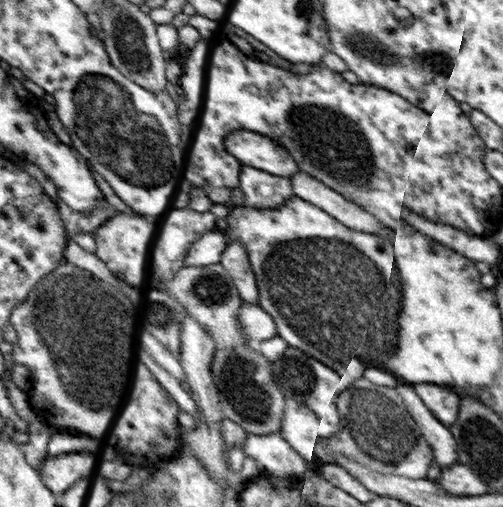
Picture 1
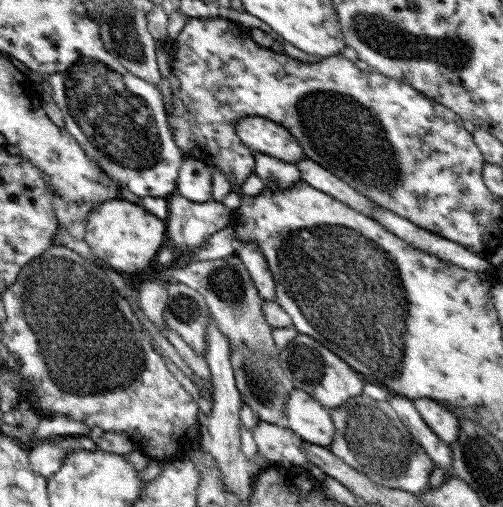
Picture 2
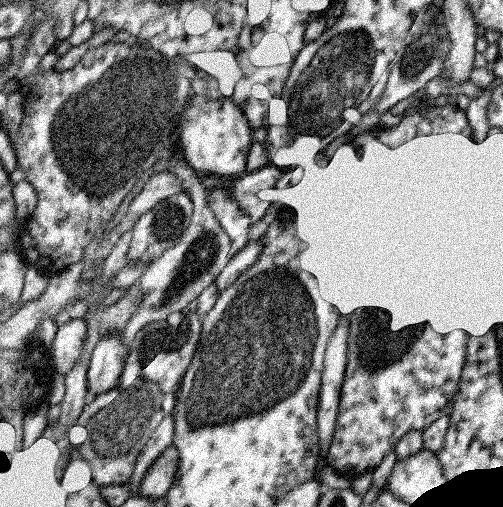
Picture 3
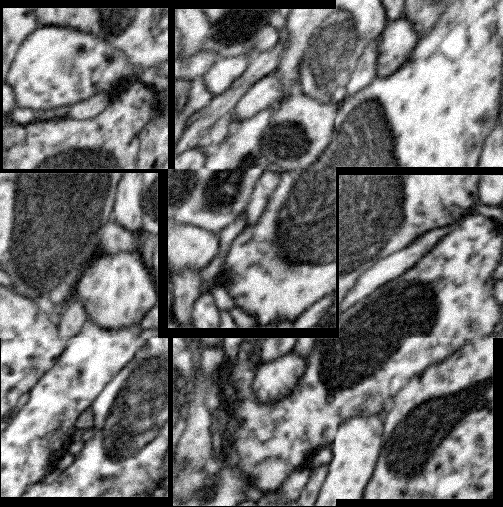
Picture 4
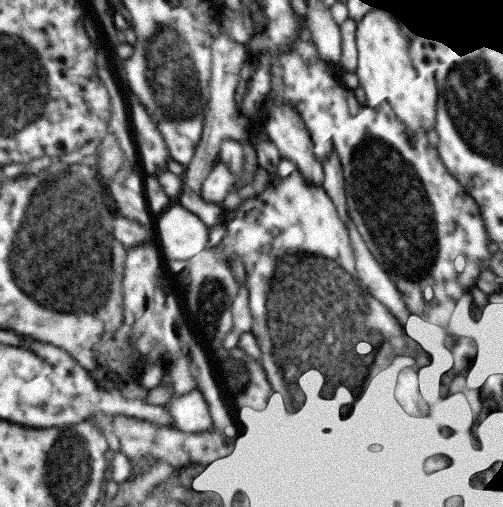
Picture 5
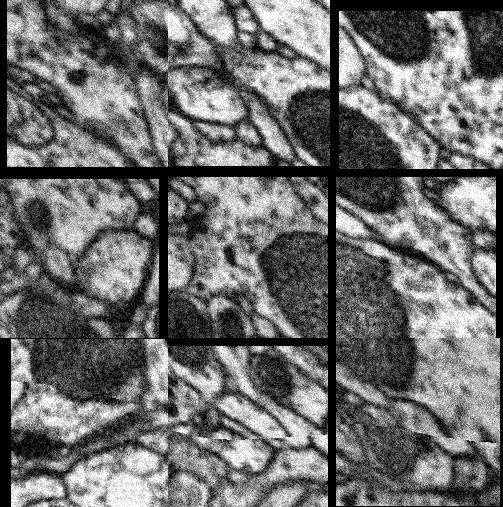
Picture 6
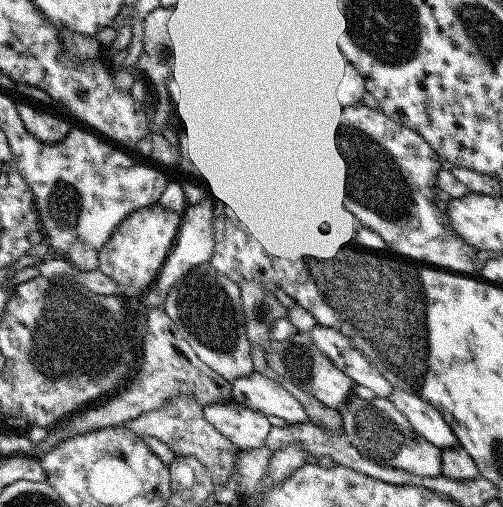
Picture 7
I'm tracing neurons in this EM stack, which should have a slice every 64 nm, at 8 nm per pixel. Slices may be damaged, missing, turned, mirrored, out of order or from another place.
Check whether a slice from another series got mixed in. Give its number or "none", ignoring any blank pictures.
none

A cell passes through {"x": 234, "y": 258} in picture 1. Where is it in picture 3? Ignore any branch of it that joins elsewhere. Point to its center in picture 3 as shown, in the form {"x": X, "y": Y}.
{"x": 245, "y": 257}

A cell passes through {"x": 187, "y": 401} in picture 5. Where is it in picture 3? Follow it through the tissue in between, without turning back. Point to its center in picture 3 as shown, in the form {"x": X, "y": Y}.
{"x": 68, "y": 342}

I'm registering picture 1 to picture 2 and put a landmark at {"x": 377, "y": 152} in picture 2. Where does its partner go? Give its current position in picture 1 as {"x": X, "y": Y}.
{"x": 365, "y": 163}

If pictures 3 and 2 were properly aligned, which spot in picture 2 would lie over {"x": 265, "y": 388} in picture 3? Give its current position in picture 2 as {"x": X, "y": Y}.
{"x": 389, "y": 295}

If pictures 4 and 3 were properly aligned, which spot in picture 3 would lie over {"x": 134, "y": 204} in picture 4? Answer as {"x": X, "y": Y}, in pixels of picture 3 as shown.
{"x": 155, "y": 196}

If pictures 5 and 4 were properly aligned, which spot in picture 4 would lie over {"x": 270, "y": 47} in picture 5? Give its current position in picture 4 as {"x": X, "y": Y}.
{"x": 238, "y": 460}

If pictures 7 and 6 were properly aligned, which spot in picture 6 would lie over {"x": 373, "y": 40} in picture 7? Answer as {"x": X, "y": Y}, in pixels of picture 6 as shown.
{"x": 380, "y": 30}

